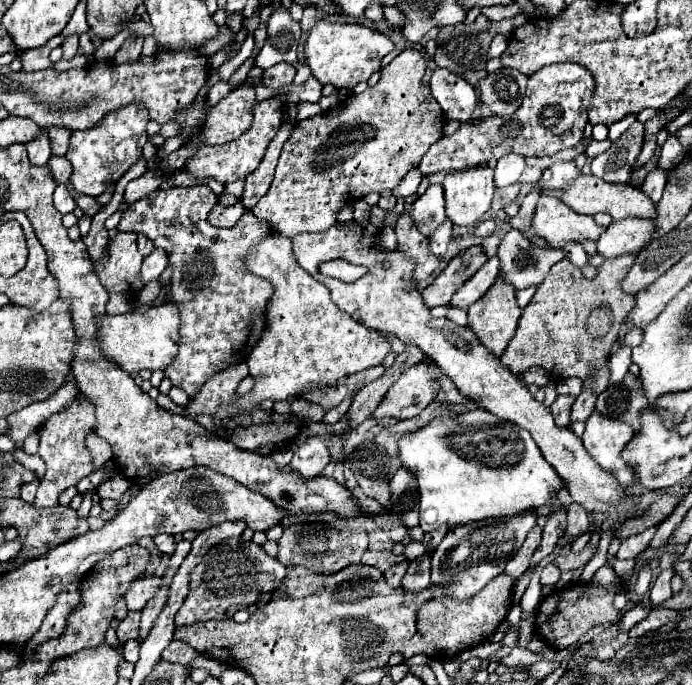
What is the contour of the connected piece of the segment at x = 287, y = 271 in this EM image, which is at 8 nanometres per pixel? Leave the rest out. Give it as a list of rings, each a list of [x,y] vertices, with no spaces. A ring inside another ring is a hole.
[[[270,235],[246,253],[244,263],[252,275],[268,279],[274,291],[266,305],[266,331],[248,357],[254,389],[248,395],[238,395],[230,405],[220,405],[218,415],[214,415],[218,427],[224,427],[224,419],[230,415],[252,409],[264,399],[280,401],[288,395],[300,397],[308,383],[334,385],[346,375],[382,365],[384,357],[392,351],[384,333],[366,329],[330,301],[326,285],[316,281],[296,263],[288,237]]]

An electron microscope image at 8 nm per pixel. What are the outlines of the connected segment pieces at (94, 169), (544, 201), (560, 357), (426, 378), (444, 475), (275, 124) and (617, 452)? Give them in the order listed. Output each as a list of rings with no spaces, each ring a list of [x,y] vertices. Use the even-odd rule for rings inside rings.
[[[128,105],[106,115],[106,119],[88,131],[76,131],[70,139],[70,149],[66,159],[72,163],[74,173],[70,177],[72,189],[82,195],[98,197],[108,185],[116,183],[132,165],[142,159],[142,147],[148,141],[148,109],[144,105]]]
[[[540,195],[538,199],[532,233],[544,239],[548,247],[564,247],[566,243],[582,243],[586,239],[598,241],[604,229],[590,215],[574,213],[558,197]]]
[[[622,255],[616,259],[606,259],[600,267],[596,279],[586,279],[582,271],[572,265],[568,259],[562,259],[556,263],[544,283],[536,289],[532,301],[522,309],[522,317],[518,321],[518,329],[514,339],[504,349],[500,361],[506,365],[512,373],[520,375],[530,367],[542,367],[548,373],[554,369],[554,377],[566,379],[566,377],[580,377],[582,381],[594,371],[594,393],[602,393],[608,385],[608,355],[612,343],[618,339],[618,329],[622,321],[626,319],[628,311],[634,307],[634,295],[628,295],[622,291],[620,283],[626,277],[634,263],[634,255]],[[599,305],[611,306],[614,317],[612,329],[604,337],[590,337],[586,333],[586,319],[588,315]]]
[[[418,363],[406,369],[400,379],[388,389],[384,401],[372,413],[372,417],[398,417],[410,419],[422,413],[440,393],[442,375],[432,363]]]
[[[484,409],[468,411],[452,419],[442,415],[430,425],[400,439],[400,459],[420,481],[420,527],[432,531],[440,525],[464,525],[494,517],[516,517],[526,511],[536,511],[552,501],[566,487],[552,465],[542,457],[536,441],[526,429],[510,421],[502,421]]]
[[[278,99],[258,101],[254,107],[254,121],[252,121],[246,135],[238,137],[238,141],[232,141],[228,145],[218,145],[218,147],[204,145],[204,147],[200,147],[198,153],[186,161],[184,169],[196,177],[214,177],[220,183],[232,183],[236,179],[244,179],[246,175],[250,175],[260,165],[268,143],[274,139],[276,131],[282,125],[282,113],[284,113],[284,103]]]
[[[598,411],[586,419],[586,431],[582,435],[586,451],[594,457],[594,461],[598,461],[598,465],[612,473],[622,487],[630,487],[634,481],[634,471],[622,461],[622,449],[632,437],[634,429],[630,429],[630,425],[610,421]]]

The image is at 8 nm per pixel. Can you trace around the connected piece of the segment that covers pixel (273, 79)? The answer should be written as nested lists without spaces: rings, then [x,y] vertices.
[[[278,63],[278,65],[270,67],[270,69],[264,69],[262,83],[266,87],[276,89],[282,87],[282,85],[290,85],[294,81],[294,75],[296,75],[294,65],[290,65],[290,63]]]

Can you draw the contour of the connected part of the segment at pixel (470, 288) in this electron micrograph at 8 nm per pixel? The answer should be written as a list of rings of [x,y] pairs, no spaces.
[[[490,257],[486,261],[486,265],[454,293],[450,305],[452,307],[460,307],[460,309],[468,309],[474,301],[478,301],[492,287],[498,271],[500,271],[498,257]]]

